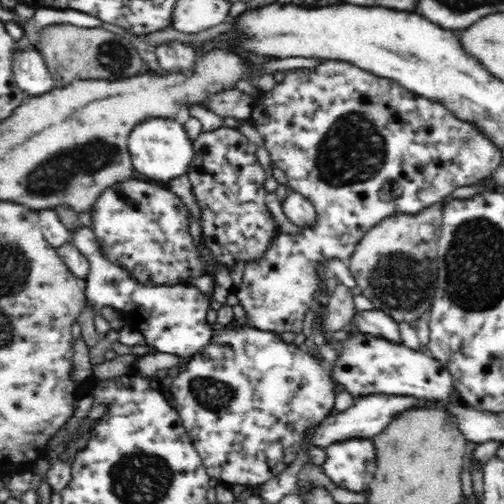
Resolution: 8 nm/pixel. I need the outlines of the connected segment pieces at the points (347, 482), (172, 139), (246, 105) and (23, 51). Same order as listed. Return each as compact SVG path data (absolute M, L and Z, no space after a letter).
M352 437L350 440L339 441L325 448L326 459L321 467L326 476L340 488L360 493L370 486L376 472L376 449L372 439Z
M172 118L146 119L139 123L129 134L127 147L136 174L148 176L148 180L159 184L167 185L176 176L186 174L194 159L193 143L182 121Z
M228 89L220 92L218 96L210 96L208 103L202 106L212 110L218 116L232 116L248 121L254 98L238 89Z
M36 46L14 48L13 54L14 81L22 90L33 97L40 96L55 88L52 73L46 66L42 53Z

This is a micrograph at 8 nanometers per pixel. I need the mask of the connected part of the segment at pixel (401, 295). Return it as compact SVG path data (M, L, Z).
M443 200L432 204L413 215L385 218L366 231L353 254L345 261L356 285L362 289L361 295L372 302L374 309L386 313L397 323L418 321L431 309L437 289L434 258L441 233L443 208L447 202Z

